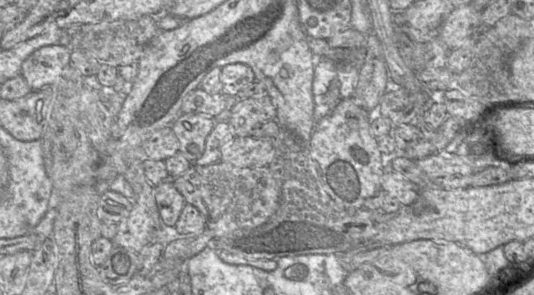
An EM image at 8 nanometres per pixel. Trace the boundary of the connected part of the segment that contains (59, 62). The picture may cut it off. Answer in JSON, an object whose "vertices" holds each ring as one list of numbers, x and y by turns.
{"vertices":[[57,44,39,48,22,63,21,76,32,90,50,86,70,63,71,50]]}

